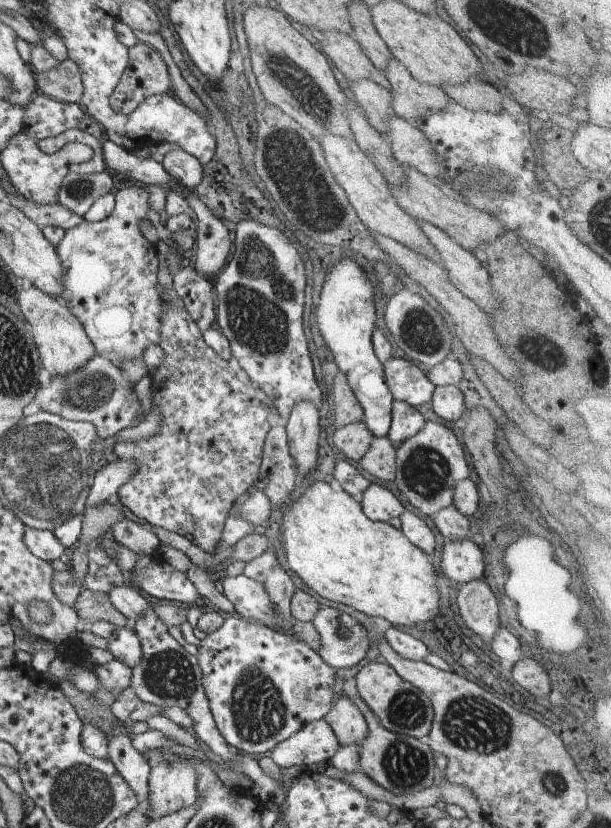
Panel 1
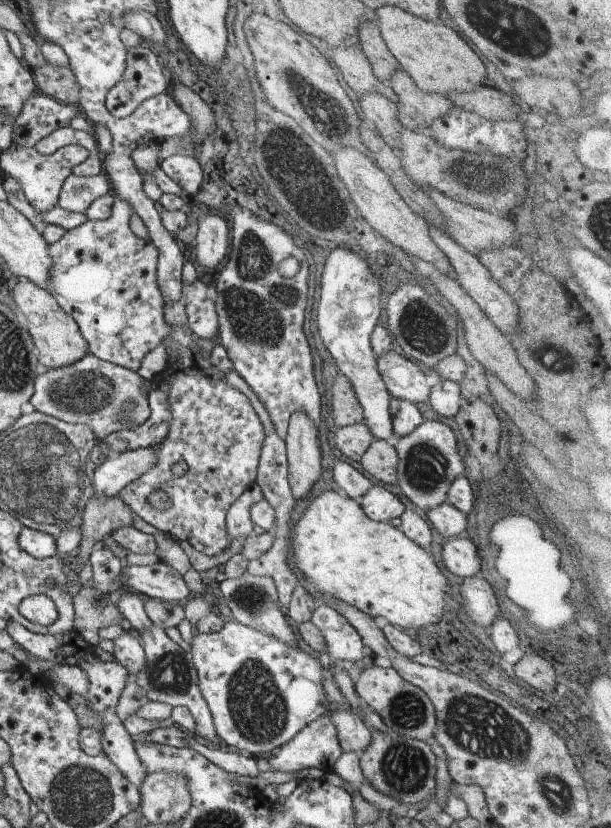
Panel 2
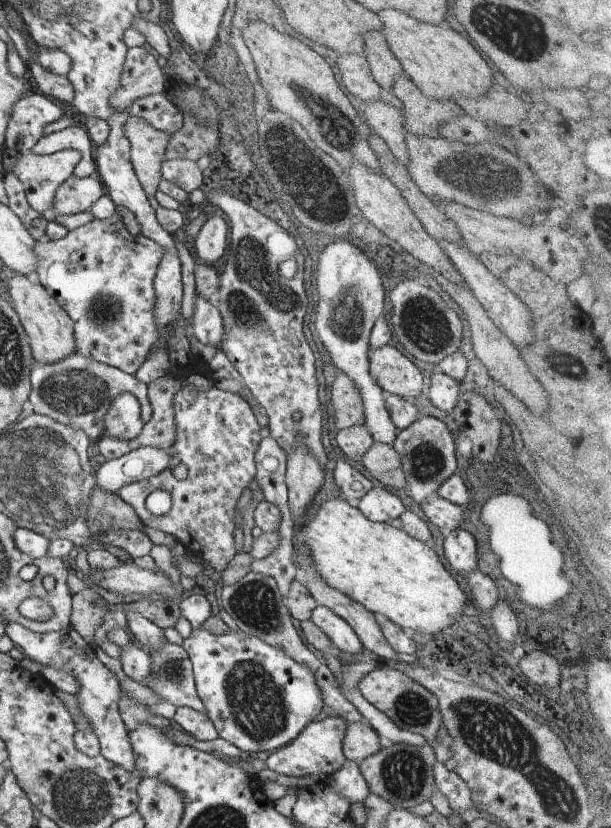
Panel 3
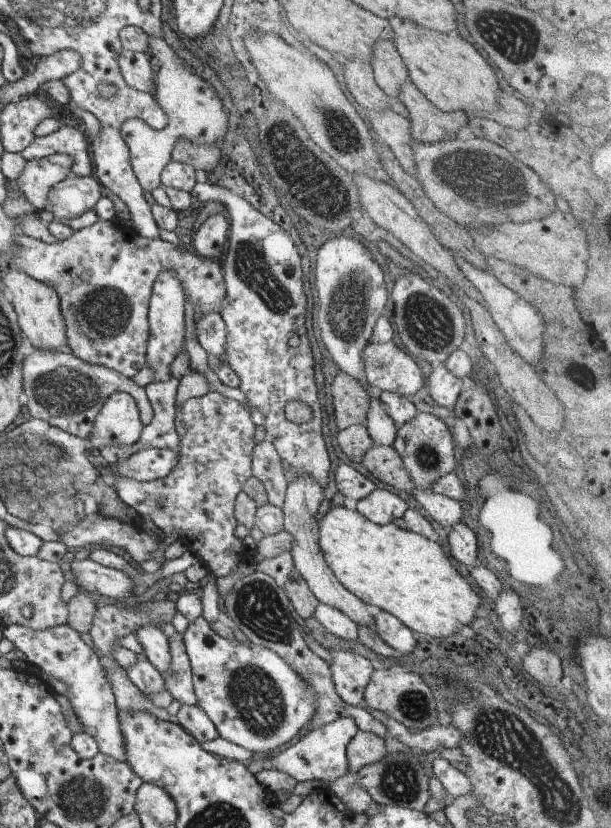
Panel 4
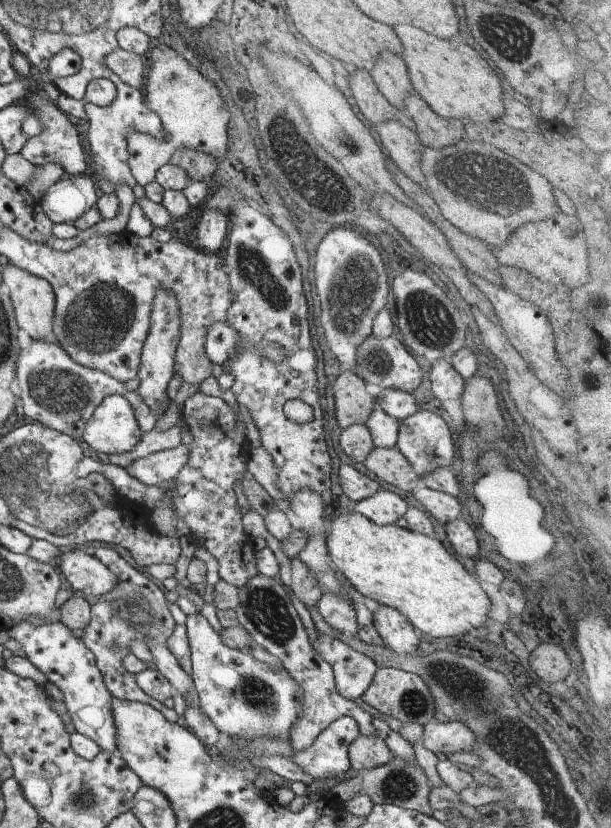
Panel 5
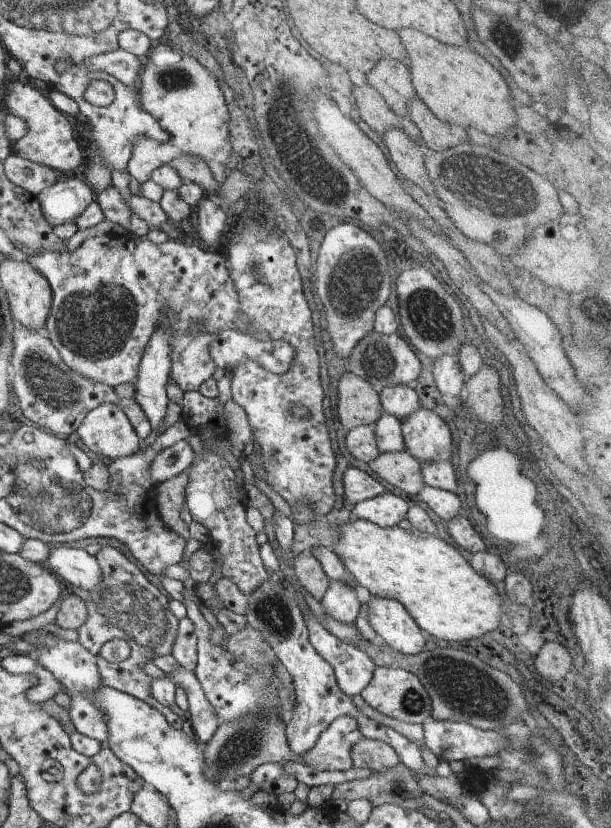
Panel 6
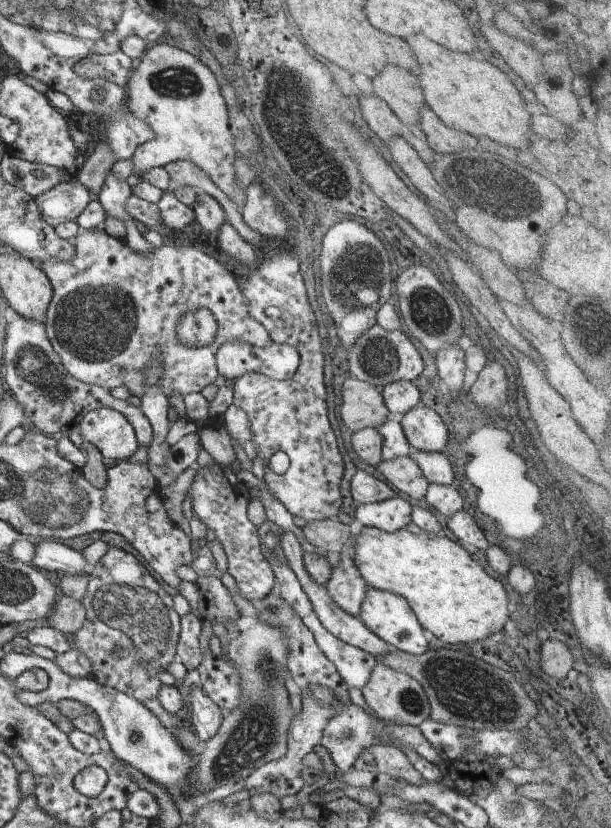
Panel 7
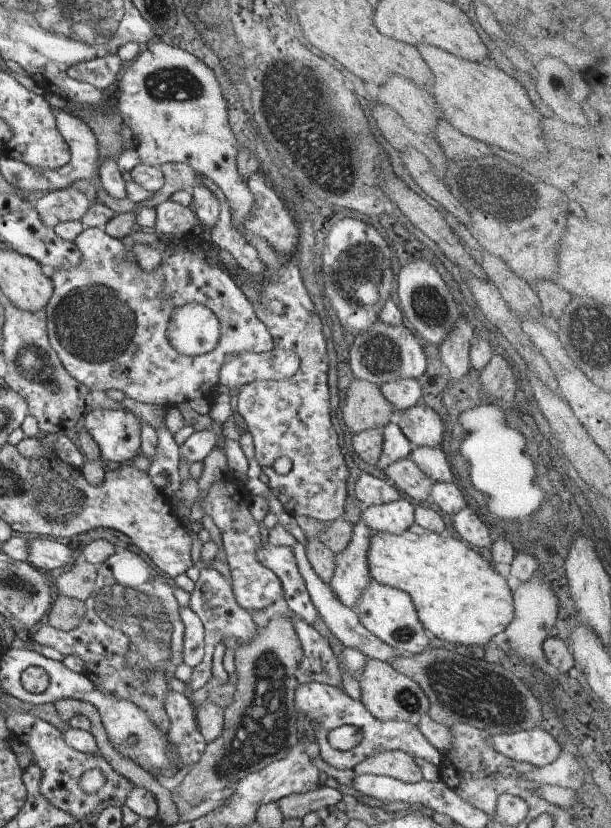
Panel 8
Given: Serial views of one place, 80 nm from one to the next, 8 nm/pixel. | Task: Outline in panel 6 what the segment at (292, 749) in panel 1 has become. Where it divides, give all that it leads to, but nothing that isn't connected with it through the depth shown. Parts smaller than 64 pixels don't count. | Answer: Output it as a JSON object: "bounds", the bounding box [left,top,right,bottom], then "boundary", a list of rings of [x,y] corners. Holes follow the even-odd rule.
{"bounds":[303,716,362,771],"boundary":[[[338,716],[318,738],[316,746],[303,755],[304,764],[320,771],[346,771],[353,767],[350,752],[362,740],[356,718],[352,716]]]}

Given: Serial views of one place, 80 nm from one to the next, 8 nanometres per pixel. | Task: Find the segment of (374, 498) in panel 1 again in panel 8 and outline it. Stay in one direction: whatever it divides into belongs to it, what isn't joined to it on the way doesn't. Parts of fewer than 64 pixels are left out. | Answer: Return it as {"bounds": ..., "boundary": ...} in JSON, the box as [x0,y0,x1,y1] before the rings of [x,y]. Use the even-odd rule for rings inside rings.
{"bounds":[360,498,415,535],"boundary":[[[402,498],[381,506],[365,506],[360,519],[374,533],[388,532],[398,535],[414,524],[414,512],[415,506]]]}

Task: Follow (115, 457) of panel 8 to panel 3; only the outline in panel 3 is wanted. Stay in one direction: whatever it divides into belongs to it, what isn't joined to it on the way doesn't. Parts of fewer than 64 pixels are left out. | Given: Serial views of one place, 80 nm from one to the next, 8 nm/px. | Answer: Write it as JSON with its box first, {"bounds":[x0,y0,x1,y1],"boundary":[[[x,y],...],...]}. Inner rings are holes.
{"bounds":[103,392,142,440],"boundary":[[[128,392],[114,398],[104,416],[103,436],[114,436],[120,440],[134,440],[142,432],[141,407],[138,400]]]}

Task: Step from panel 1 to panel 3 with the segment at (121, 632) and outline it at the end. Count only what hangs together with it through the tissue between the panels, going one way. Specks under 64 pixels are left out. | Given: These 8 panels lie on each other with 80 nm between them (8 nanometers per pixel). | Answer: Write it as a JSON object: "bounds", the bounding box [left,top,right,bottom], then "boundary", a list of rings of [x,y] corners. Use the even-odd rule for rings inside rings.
{"bounds":[120,640,152,686],"boundary":[[[134,640],[122,645],[120,661],[124,673],[134,682],[145,686],[152,678],[152,660],[146,650],[143,650]]]}

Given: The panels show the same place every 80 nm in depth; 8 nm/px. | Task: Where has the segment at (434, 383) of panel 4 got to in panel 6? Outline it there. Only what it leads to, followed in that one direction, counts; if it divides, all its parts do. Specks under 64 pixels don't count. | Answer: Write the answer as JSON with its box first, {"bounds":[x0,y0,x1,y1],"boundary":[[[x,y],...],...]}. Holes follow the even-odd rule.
{"bounds":[434,353,466,397],"boundary":[[[458,353],[444,354],[434,361],[434,380],[440,393],[444,396],[458,397],[466,377],[458,362]]]}

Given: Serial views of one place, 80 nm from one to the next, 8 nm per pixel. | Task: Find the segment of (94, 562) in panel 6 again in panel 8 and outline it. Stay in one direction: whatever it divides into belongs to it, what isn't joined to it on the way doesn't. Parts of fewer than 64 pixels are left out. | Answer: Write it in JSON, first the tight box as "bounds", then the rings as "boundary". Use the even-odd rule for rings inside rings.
{"bounds":[27,537,78,573],"boundary":[[[50,537],[32,538],[27,542],[27,562],[44,573],[56,573],[56,569],[64,570],[74,564],[78,555],[78,552],[72,551],[69,546],[55,542]]]}

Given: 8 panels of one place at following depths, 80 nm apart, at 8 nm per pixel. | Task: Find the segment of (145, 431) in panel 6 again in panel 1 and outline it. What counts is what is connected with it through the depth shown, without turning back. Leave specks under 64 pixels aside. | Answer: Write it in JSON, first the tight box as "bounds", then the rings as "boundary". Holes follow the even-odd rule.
{"bounds":[35,355,137,439],"boundary":[[[94,355],[87,363],[68,374],[51,377],[46,386],[38,387],[35,402],[47,413],[60,415],[69,421],[88,421],[95,426],[100,439],[115,436],[124,426],[118,418],[124,402],[137,400],[134,386],[129,376],[102,355]]]}

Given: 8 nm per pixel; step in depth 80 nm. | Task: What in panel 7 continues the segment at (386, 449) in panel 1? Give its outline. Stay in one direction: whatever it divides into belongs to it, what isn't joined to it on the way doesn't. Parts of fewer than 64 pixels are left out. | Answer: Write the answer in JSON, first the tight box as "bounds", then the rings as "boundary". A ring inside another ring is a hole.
{"bounds":[375,455,428,500],"boundary":[[[409,455],[381,461],[375,468],[398,492],[416,500],[426,495],[428,480]]]}

